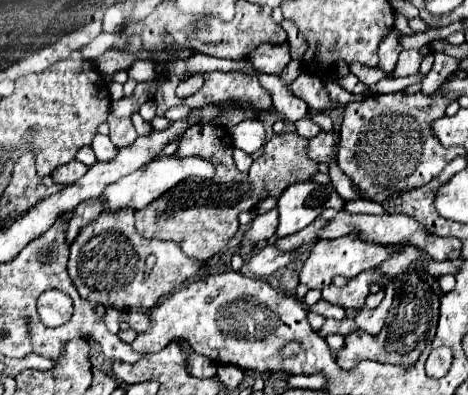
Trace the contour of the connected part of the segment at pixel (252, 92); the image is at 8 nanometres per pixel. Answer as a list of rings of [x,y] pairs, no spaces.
[[[209,72],[203,76],[203,88],[185,98],[185,106],[199,108],[205,104],[223,104],[231,100],[249,102],[261,110],[267,110],[271,106],[271,94],[259,84],[257,76],[245,72]]]

